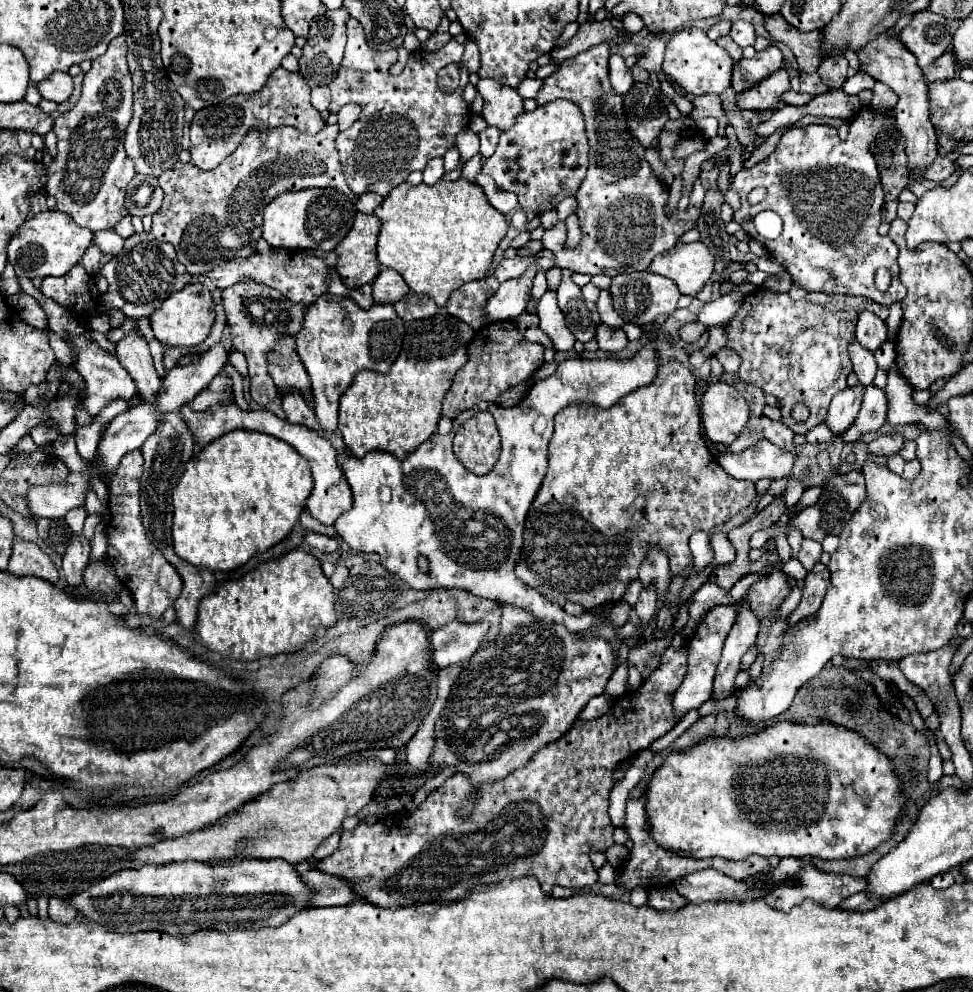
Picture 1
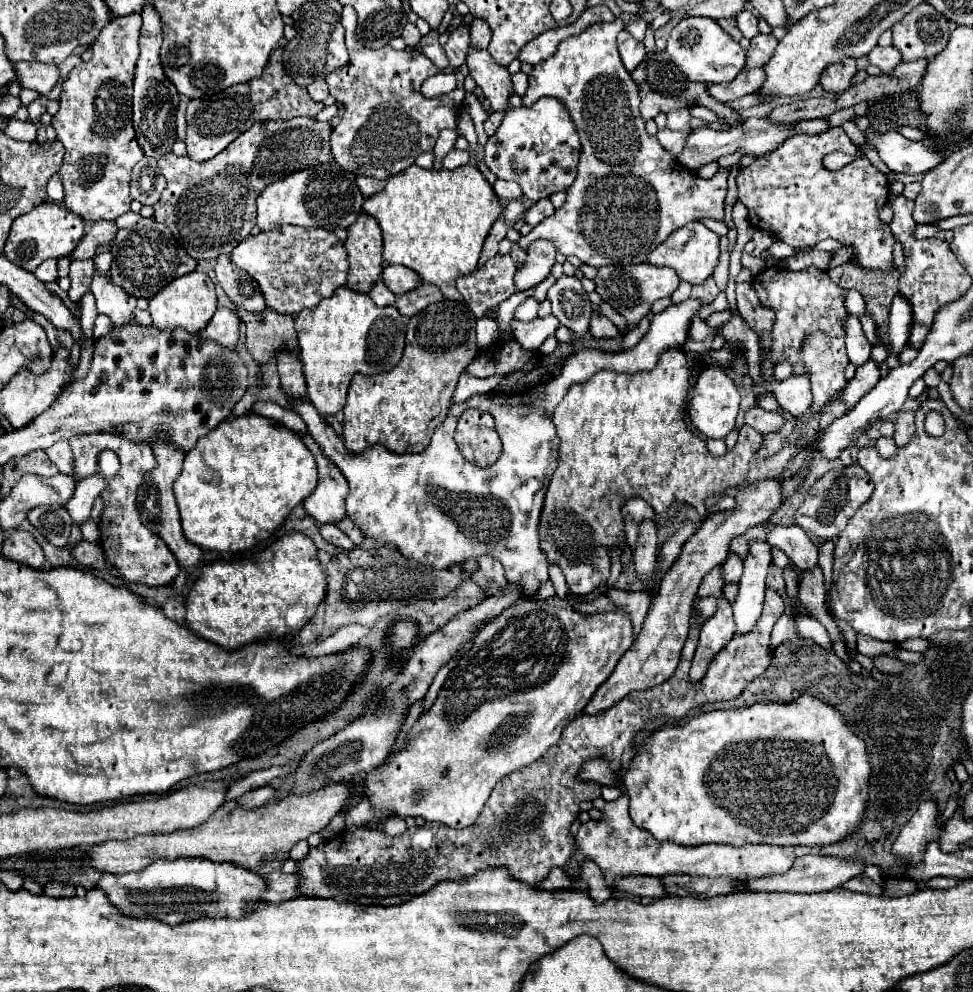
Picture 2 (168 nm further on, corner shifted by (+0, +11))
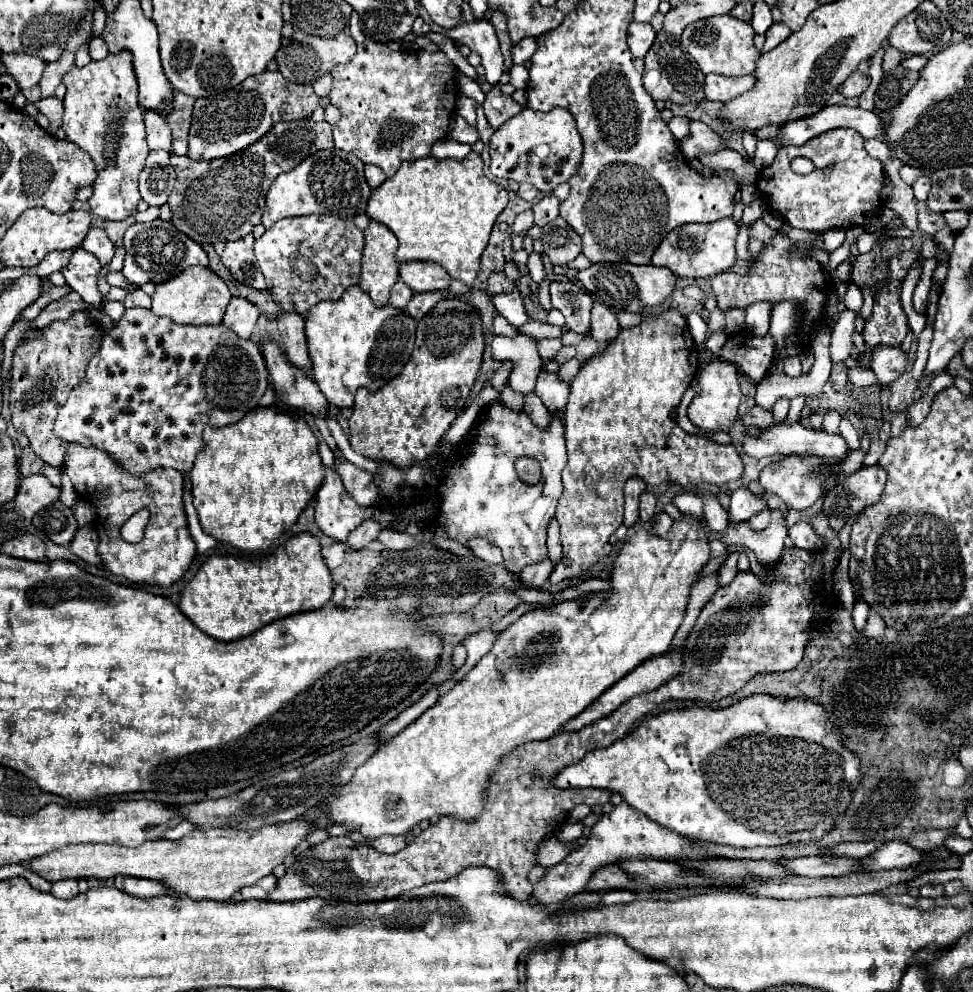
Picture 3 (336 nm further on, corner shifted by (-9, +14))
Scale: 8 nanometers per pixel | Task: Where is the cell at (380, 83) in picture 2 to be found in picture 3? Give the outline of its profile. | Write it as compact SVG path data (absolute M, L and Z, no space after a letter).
M357 12L351 14L351 36L357 42L357 54L351 62L339 64L331 70L333 76L333 90L329 94L331 104L341 110L341 120L333 126L335 148L343 152L355 154L363 164L379 166L387 178L395 176L401 162L405 160L419 160L427 158L431 146L437 140L447 138L449 124L455 114L455 102L459 98L457 88L457 68L445 56L443 50L437 52L393 52L387 44L373 42L365 38L357 26Z

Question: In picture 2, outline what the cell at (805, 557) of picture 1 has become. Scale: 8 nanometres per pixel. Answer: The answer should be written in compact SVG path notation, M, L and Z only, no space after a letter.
M766 523L766 541L772 547L782 549L790 561L800 569L800 571L808 571L814 569L818 563L818 549L812 545L812 541L808 539L806 531L798 525L790 525L790 527L782 527L782 525L774 525L774 523Z

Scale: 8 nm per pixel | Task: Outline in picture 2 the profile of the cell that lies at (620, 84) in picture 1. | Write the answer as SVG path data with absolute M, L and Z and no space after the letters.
M626 29L620 31L618 35L618 51L620 51L620 57L624 61L624 67L628 71L636 69L638 63L644 59L646 55L646 49L644 49L644 43L642 41L636 41Z

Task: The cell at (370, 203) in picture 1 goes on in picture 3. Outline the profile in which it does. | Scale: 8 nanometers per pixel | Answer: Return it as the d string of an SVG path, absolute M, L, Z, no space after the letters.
M365 166L365 178L367 178L371 188L377 188L377 186L381 186L385 182L385 174L377 166Z

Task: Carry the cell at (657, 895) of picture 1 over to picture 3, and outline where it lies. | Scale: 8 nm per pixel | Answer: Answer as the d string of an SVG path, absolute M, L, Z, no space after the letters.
M605 866L597 870L587 882L585 890L609 890L609 888L625 888L633 882L633 876L625 876L617 866Z

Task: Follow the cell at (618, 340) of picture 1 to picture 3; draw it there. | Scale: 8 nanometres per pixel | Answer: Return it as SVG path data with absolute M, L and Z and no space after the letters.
M595 302L591 310L591 336L599 342L611 342L619 334L621 326L617 322L617 314L603 304Z

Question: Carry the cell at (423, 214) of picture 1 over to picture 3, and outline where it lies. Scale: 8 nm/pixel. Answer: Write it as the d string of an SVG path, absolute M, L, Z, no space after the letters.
M471 152L461 162L435 160L429 156L401 164L393 178L387 178L373 190L367 216L385 224L397 236L397 262L437 262L451 278L473 288L491 228L507 202L507 190L483 174L479 154Z

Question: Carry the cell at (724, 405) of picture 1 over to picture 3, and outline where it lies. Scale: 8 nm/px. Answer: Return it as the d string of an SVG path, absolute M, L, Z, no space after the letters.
M717 358L699 372L699 392L689 404L687 416L699 428L713 430L713 432L719 432L719 430L727 432L739 420L737 416L739 402L741 402L741 388L737 382L737 368L731 362Z

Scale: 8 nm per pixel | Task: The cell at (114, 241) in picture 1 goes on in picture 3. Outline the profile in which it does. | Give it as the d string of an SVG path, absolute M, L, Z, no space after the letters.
M77 248L67 264L67 268L63 268L63 276L67 280L67 284L91 306L99 306L99 302L103 300L99 290L97 290L97 276L99 276L99 260L85 252L83 248Z

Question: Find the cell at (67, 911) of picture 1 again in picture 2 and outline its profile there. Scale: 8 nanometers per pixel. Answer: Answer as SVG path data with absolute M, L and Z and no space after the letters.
M50 881L50 883L44 885L44 895L50 895L50 897L72 897L74 895L74 885Z

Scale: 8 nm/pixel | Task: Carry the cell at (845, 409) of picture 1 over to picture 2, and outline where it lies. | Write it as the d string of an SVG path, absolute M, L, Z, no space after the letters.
M870 357L864 365L860 365L860 367L856 369L854 379L852 379L852 381L846 385L846 389L844 389L842 401L844 401L848 407L854 407L878 381L880 381L880 365Z

